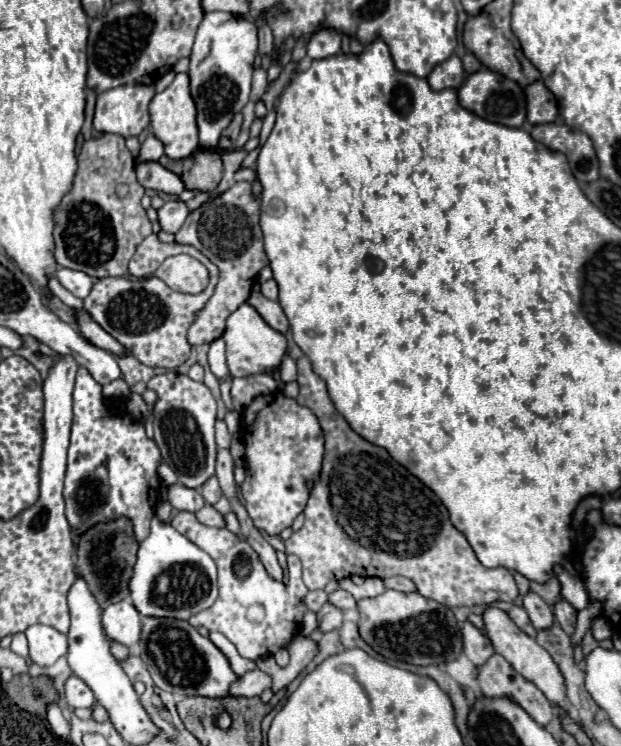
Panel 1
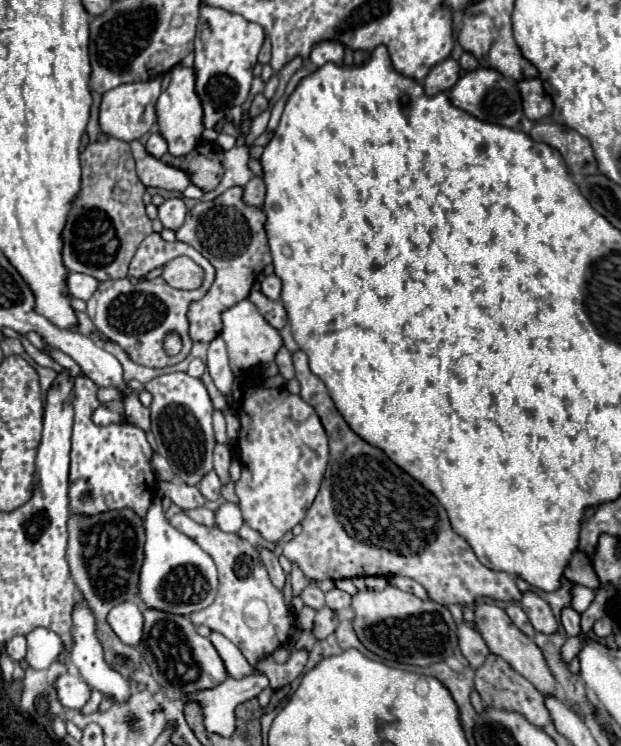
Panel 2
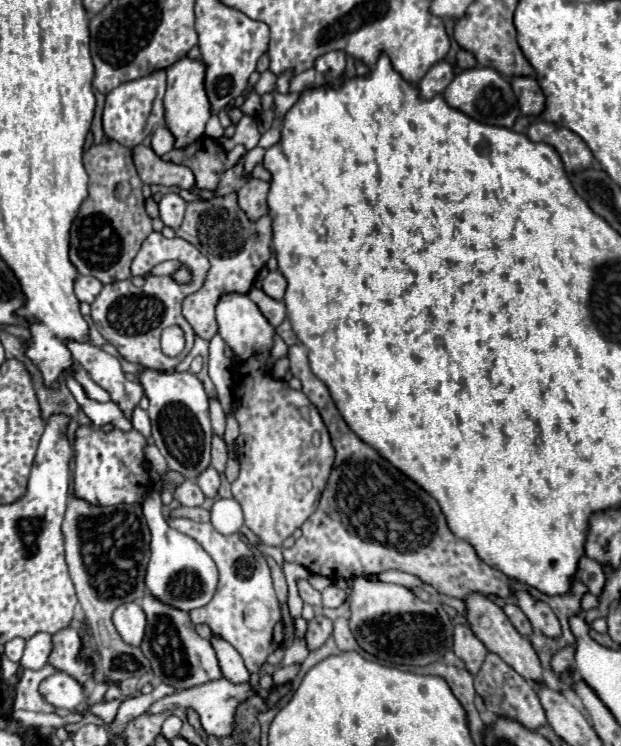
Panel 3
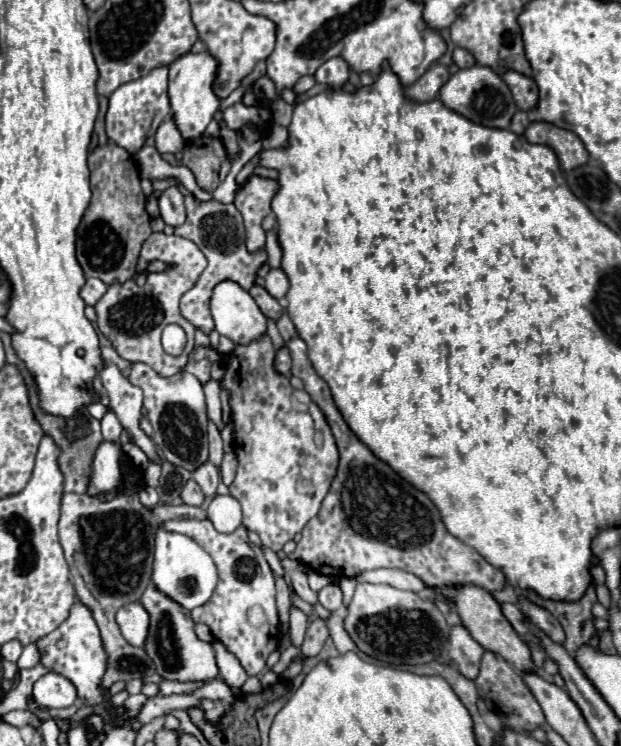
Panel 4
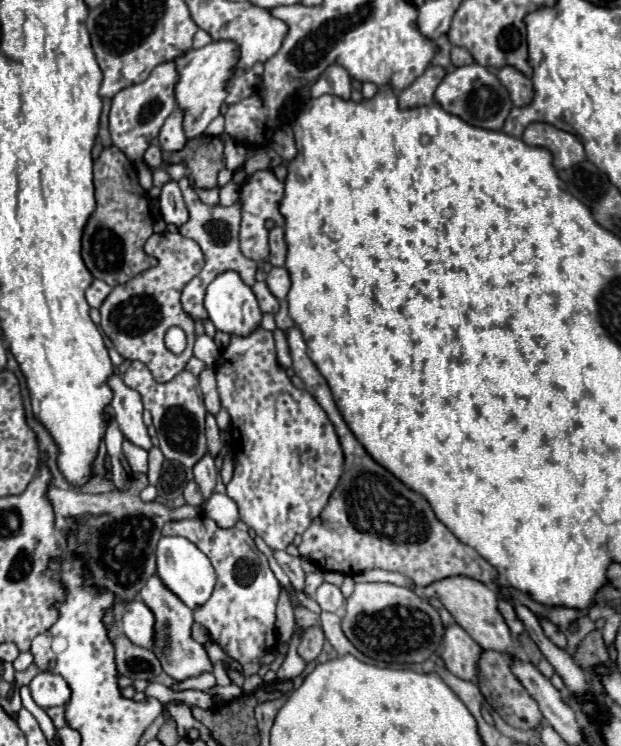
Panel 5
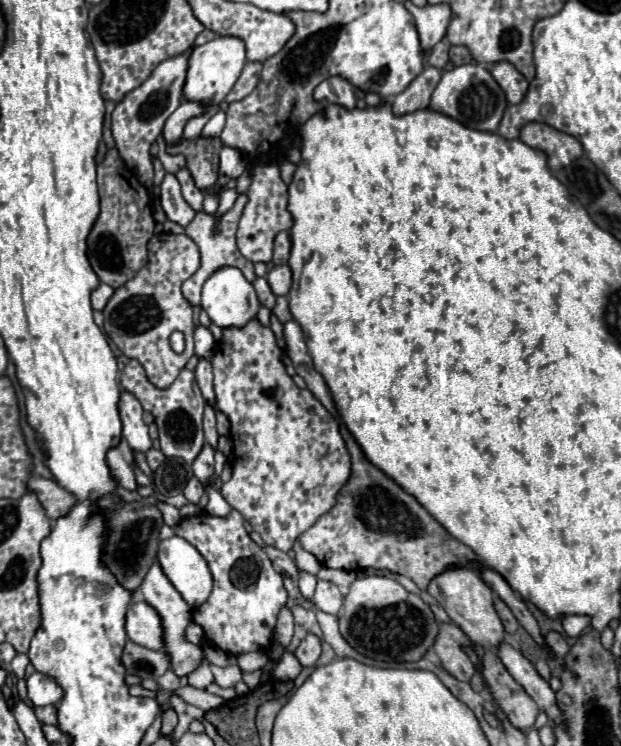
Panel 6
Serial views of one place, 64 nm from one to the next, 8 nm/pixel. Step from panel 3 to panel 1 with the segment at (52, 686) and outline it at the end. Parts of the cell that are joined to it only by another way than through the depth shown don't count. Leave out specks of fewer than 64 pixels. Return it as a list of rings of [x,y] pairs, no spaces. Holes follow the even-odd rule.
[[[76,676],[68,678],[64,698],[66,698],[66,704],[70,708],[90,708],[96,702],[94,692],[80,678],[76,678]]]

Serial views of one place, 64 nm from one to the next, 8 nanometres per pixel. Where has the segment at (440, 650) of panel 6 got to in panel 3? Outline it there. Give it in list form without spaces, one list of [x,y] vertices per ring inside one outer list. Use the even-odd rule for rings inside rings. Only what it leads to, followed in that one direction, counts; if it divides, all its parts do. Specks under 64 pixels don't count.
[[[458,624],[454,628],[454,654],[464,660],[466,668],[476,674],[488,654],[486,646],[476,638],[476,634],[470,630],[470,626]]]

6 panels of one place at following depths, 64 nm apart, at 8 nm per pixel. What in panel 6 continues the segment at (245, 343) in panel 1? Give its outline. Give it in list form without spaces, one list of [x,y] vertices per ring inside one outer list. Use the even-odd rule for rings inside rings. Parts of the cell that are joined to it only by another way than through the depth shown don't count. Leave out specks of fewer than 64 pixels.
[[[220,268],[206,280],[206,284],[202,288],[202,308],[208,312],[210,320],[216,326],[220,326],[220,328],[232,328],[232,326],[242,328],[258,316],[260,302],[256,298],[254,286],[248,280],[244,280],[244,276],[238,268]]]

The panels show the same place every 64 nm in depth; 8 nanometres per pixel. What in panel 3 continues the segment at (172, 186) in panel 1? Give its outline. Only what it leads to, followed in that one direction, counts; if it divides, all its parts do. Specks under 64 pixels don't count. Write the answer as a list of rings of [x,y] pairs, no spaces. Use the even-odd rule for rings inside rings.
[[[138,144],[138,146],[134,146],[132,152],[134,152],[134,164],[138,170],[138,176],[142,178],[144,184],[174,186],[174,182],[176,182],[176,186],[184,188],[184,190],[194,186],[194,176],[186,166],[178,166],[178,164],[160,160],[160,156],[156,156],[150,146]]]

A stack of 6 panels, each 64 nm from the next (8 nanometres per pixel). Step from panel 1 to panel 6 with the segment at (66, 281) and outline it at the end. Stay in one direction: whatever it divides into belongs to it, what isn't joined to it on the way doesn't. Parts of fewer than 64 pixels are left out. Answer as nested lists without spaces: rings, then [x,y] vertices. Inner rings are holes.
[[[98,284],[98,288],[96,290],[92,290],[92,294],[90,294],[90,300],[92,300],[92,308],[94,310],[104,310],[104,306],[106,306],[106,302],[110,300],[110,296],[112,296],[112,288],[108,286],[108,284]]]

